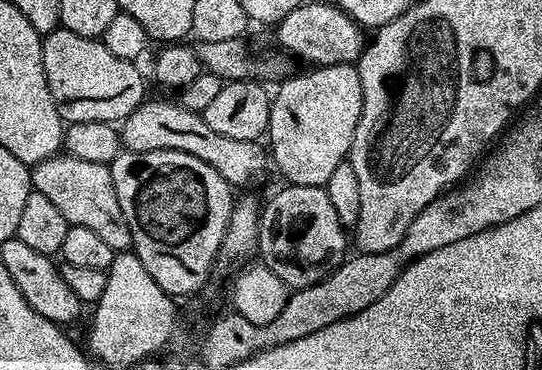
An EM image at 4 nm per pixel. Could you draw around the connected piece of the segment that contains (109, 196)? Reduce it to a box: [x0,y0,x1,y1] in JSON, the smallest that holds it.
[31,154,132,253]

